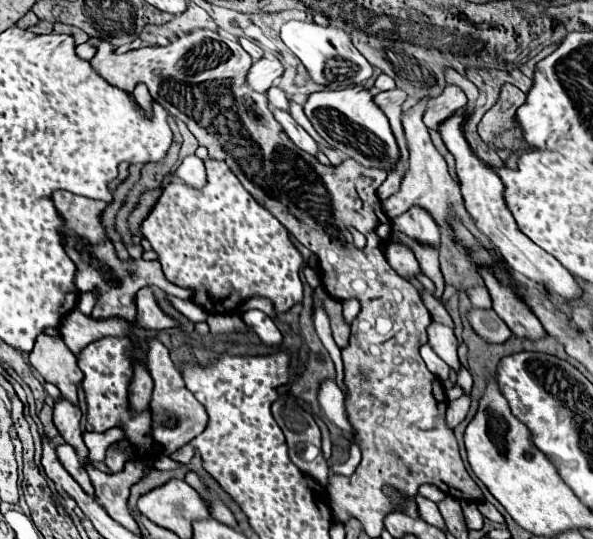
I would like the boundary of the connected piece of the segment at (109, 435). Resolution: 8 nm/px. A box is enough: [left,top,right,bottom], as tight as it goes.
[84,427,127,461]

